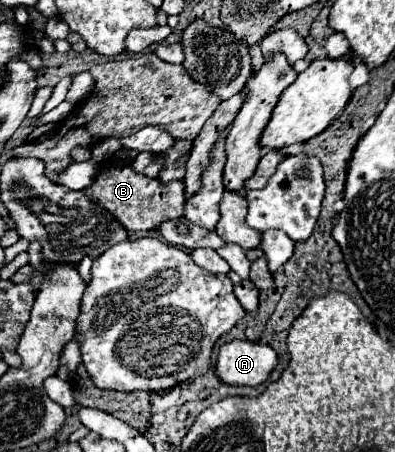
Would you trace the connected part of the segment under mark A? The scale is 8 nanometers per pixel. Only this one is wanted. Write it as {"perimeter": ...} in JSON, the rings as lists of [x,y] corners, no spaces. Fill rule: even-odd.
{"perimeter":[[[235,339],[221,347],[215,375],[225,385],[257,387],[269,379],[275,367],[277,353],[269,345]]]}

